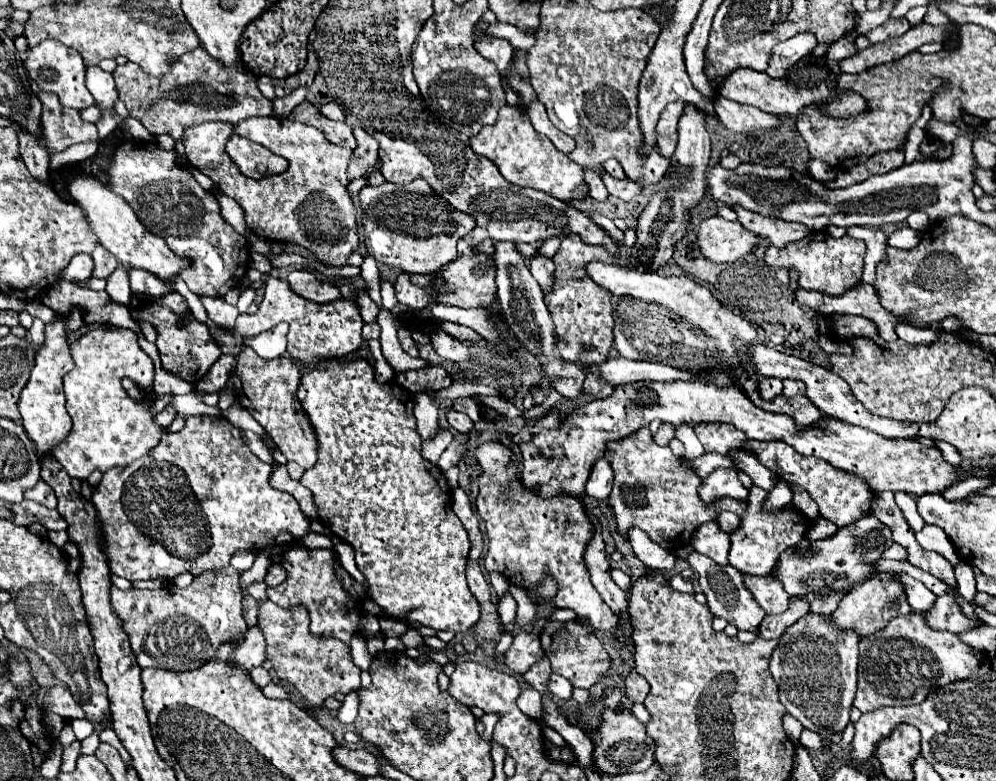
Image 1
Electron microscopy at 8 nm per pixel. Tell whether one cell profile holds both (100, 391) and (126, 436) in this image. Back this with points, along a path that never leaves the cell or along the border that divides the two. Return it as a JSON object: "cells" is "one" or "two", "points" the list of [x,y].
{"cells":"one","points":[[114,412]]}

